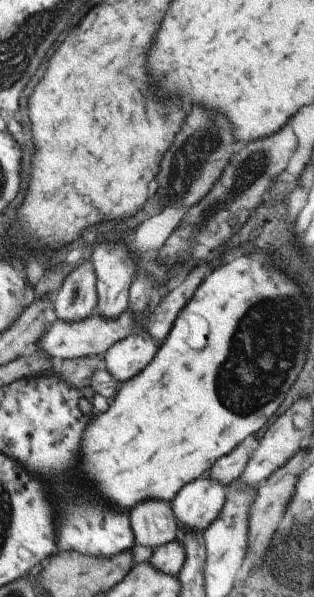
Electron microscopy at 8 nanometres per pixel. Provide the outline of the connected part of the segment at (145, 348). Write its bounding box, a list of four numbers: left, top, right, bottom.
[102,328,158,384]

